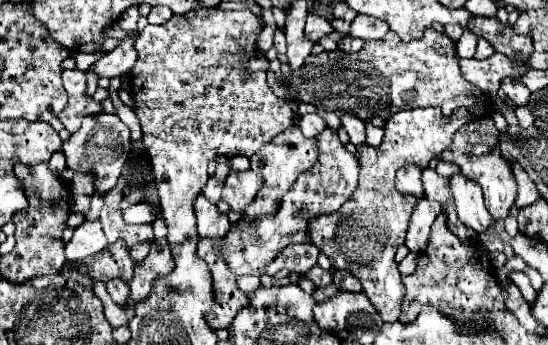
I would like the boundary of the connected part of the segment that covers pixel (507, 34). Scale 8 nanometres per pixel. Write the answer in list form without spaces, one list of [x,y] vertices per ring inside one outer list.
[[[473,17],[469,27],[477,37],[485,37],[495,51],[513,61],[527,61],[527,55],[531,53],[531,39],[527,35],[517,35],[511,27],[501,25],[497,17]]]

